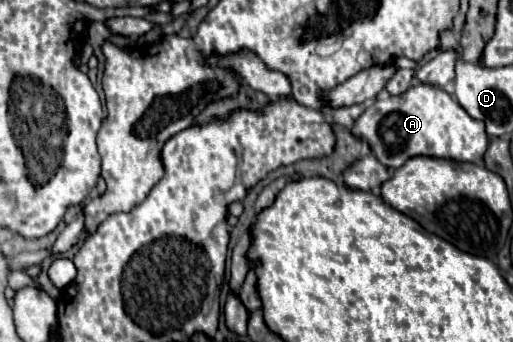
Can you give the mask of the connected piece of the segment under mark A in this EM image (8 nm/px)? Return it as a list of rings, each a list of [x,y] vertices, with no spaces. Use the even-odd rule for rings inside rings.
[[[412,85],[402,95],[376,99],[352,125],[352,135],[366,141],[376,159],[386,169],[400,169],[408,159],[426,155],[436,159],[480,163],[488,149],[484,123],[472,119],[458,101],[444,89],[432,85]]]

